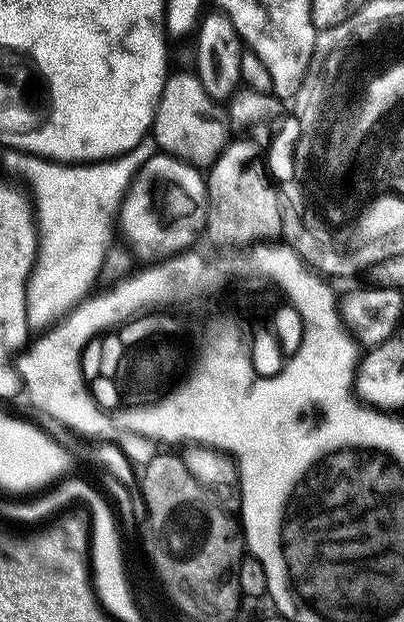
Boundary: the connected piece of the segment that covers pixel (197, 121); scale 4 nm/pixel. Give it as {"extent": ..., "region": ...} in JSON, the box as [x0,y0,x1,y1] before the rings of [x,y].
{"extent":[151,73,230,168],"region":[[[173,73],[162,88],[160,103],[156,105],[156,115],[152,121],[151,137],[165,154],[172,155],[179,162],[186,162],[197,168],[210,168],[220,158],[220,153],[230,141],[230,126],[223,117],[211,118],[217,103],[208,97],[195,73]]]}

